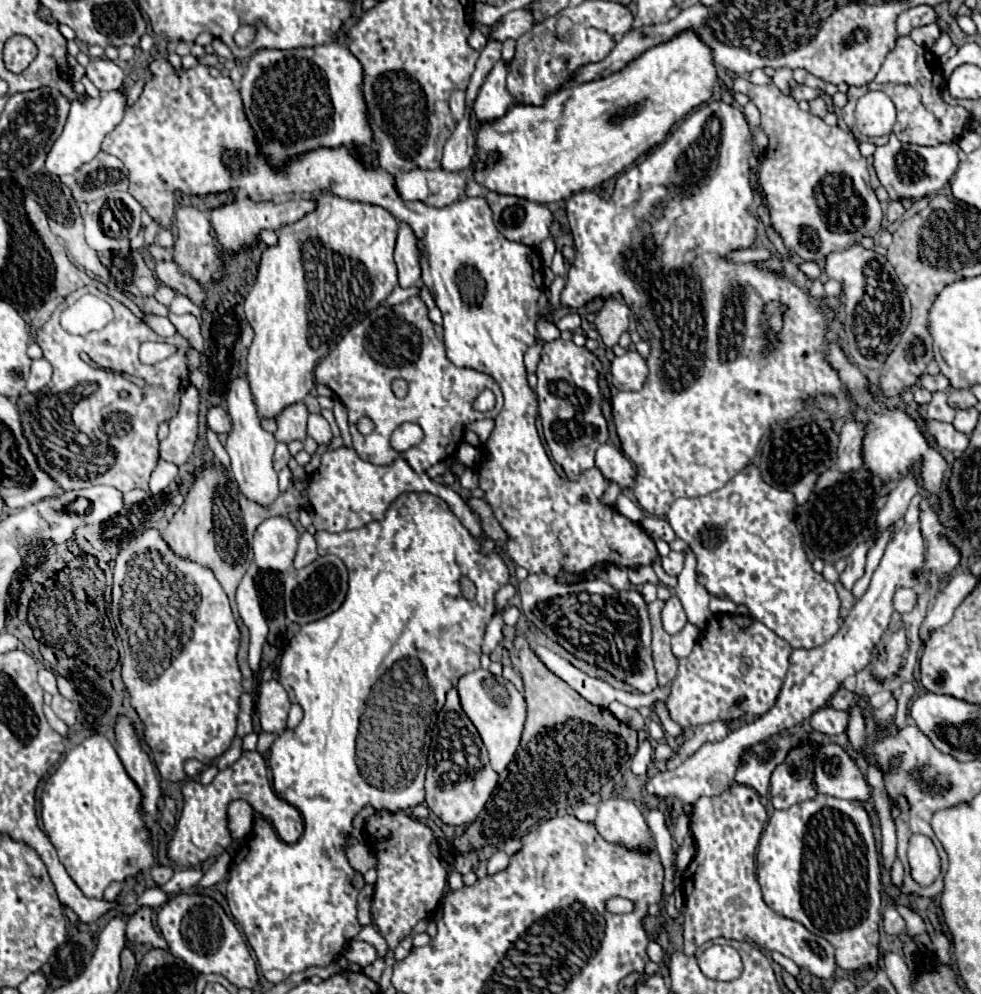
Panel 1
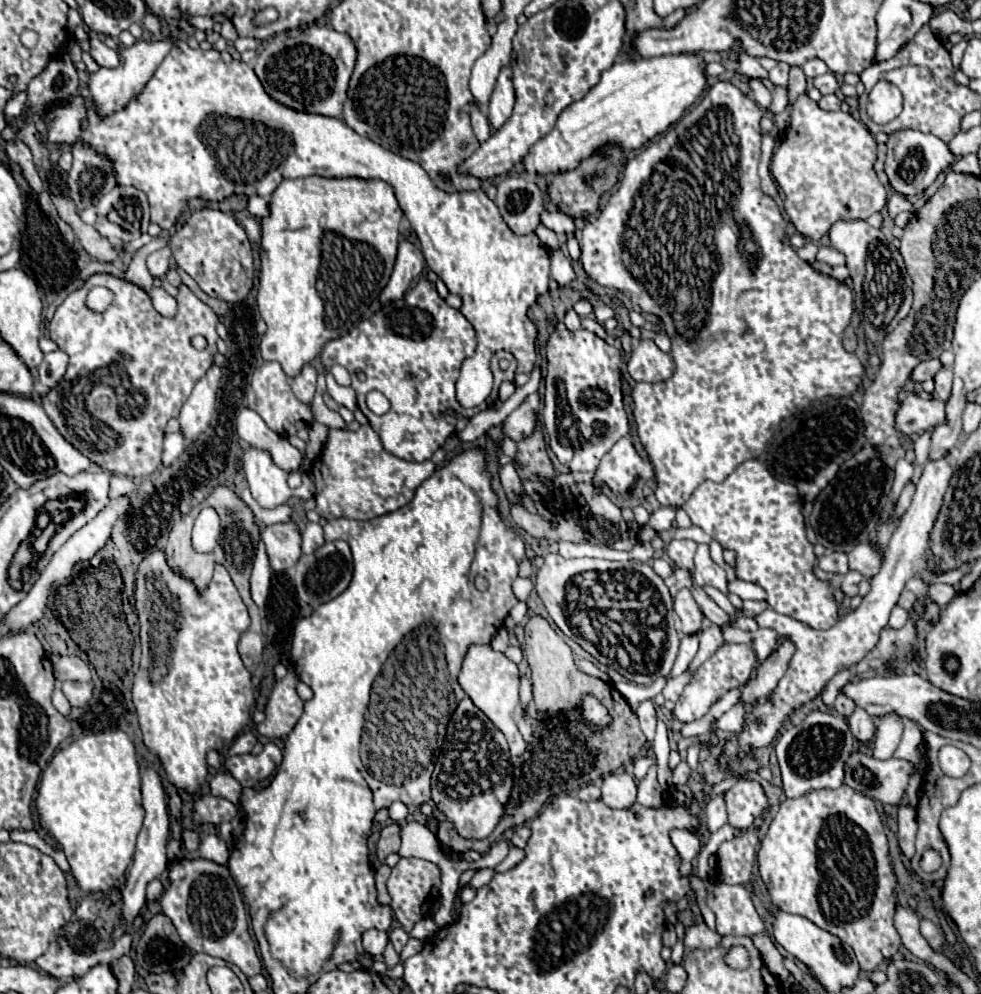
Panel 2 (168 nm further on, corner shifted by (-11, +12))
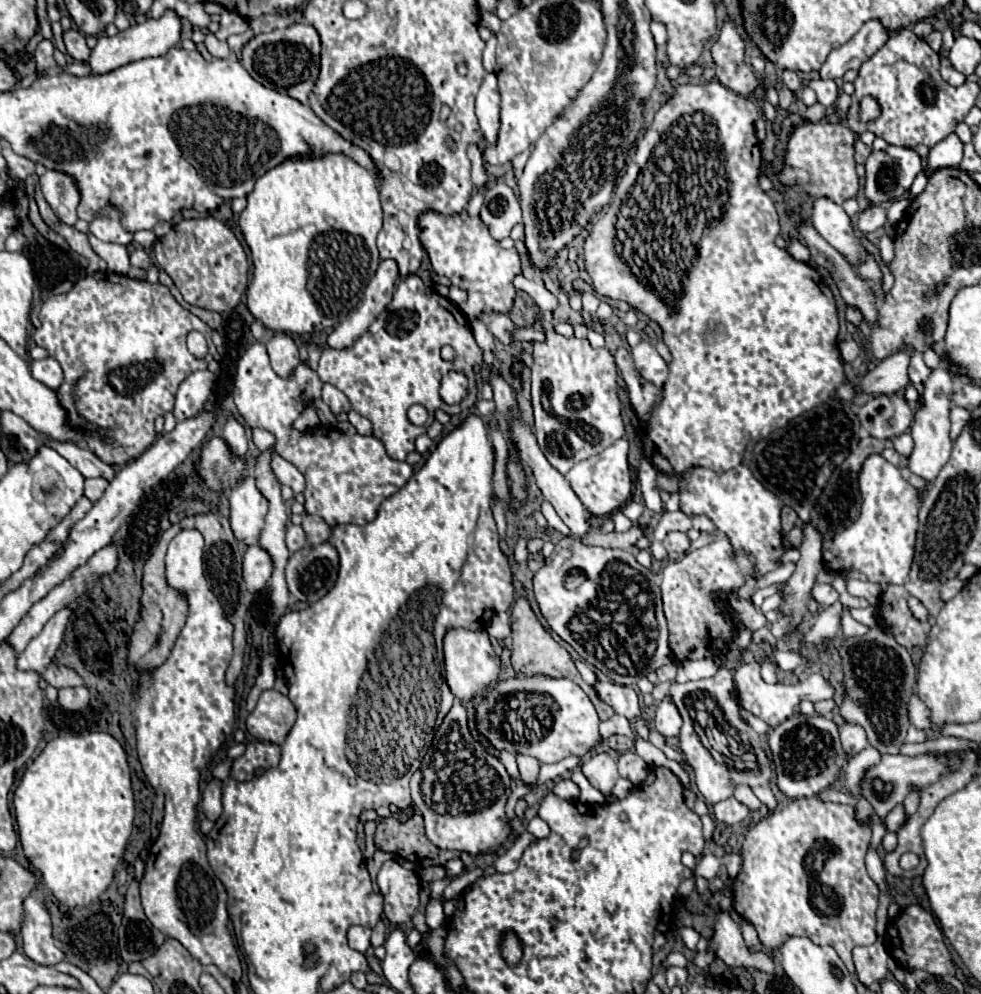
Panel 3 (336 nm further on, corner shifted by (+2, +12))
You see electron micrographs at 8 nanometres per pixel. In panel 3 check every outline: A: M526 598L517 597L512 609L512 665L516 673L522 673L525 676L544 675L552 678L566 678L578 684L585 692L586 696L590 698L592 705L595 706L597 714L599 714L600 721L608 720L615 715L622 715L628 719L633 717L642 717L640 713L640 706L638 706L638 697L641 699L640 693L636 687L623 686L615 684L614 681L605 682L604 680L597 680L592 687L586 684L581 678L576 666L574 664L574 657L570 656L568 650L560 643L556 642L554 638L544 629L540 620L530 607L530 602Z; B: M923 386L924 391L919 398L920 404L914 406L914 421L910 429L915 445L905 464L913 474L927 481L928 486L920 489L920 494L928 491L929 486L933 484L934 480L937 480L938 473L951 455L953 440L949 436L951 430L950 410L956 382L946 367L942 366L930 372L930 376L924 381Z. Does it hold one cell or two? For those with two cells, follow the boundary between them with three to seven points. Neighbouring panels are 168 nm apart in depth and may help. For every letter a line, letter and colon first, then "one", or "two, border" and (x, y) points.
A: two, border (593, 686), (597, 696), (607, 703), (615, 714)
B: one

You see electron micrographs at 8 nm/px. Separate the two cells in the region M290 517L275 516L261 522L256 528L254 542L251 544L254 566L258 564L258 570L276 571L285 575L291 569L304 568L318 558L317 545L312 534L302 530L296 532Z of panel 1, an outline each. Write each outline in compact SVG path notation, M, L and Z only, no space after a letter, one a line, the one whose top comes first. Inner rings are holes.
M275 516L261 522L251 544L254 566L258 570L285 575L293 569L300 530L296 532L290 517Z
M302 530L297 544L296 557L293 560L293 569L304 568L318 558L317 545L312 534Z

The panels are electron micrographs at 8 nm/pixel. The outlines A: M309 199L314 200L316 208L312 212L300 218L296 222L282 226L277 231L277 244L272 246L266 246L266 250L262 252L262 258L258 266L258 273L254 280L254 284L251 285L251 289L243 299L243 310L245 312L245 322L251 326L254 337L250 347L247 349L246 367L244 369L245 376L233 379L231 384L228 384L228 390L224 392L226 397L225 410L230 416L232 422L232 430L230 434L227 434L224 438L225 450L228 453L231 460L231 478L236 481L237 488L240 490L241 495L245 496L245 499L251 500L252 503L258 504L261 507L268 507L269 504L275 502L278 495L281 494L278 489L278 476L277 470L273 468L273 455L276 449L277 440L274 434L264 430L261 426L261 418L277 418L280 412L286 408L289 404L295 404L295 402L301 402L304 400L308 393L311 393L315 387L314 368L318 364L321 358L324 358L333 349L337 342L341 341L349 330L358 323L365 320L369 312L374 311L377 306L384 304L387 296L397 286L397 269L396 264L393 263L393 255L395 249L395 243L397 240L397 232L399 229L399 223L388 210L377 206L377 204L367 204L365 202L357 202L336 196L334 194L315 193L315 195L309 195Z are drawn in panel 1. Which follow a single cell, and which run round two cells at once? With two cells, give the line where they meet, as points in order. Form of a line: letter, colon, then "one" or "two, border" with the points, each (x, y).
A: two, border (245, 375), (257, 413), (261, 417)

